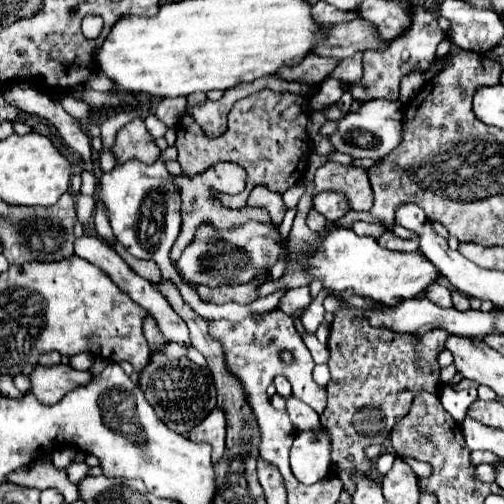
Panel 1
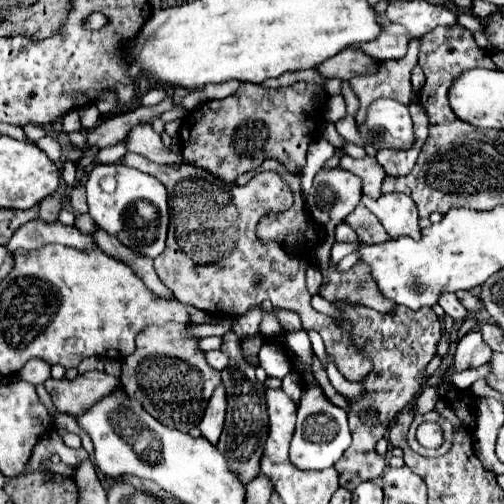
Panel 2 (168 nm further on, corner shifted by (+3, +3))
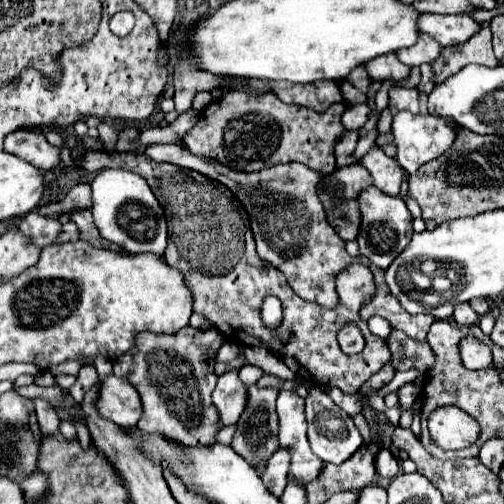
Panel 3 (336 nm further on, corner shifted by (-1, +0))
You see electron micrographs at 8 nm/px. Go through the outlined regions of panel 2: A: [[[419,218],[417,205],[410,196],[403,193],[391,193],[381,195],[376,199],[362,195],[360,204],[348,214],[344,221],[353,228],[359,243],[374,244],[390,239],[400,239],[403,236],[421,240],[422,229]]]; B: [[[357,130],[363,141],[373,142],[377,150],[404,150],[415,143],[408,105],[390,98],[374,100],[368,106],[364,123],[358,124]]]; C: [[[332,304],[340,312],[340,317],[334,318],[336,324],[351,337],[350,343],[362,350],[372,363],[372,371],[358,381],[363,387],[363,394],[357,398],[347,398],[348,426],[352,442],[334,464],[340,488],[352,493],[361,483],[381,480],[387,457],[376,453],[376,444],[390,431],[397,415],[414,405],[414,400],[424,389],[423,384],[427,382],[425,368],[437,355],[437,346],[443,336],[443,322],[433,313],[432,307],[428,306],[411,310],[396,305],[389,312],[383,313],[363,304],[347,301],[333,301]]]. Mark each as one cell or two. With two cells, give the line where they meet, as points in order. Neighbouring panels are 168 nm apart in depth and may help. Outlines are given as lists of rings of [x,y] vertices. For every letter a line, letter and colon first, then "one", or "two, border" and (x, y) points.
A: two, border (360, 203), (372, 213), (391, 238)
B: one
C: one

